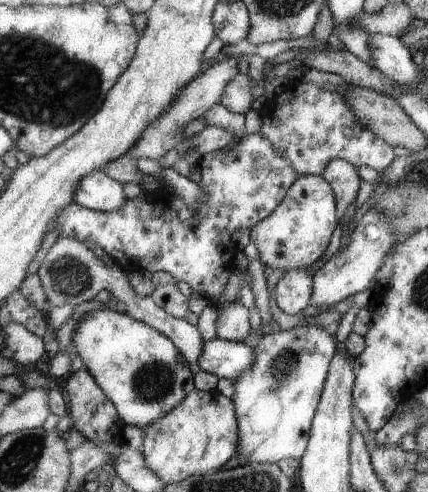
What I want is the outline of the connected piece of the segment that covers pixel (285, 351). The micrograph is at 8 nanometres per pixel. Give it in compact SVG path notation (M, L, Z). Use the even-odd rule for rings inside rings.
M312 325L290 331L278 330L259 337L253 351L255 363L234 381L234 394L231 396L236 406L240 436L236 457L241 459L241 465L277 463L282 458L301 459L305 456L306 444L309 444L308 432L312 432L313 418L320 406L330 360L336 352L336 338L323 328Z

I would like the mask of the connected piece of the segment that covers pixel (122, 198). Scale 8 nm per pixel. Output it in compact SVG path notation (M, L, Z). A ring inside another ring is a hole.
M95 170L84 177L77 186L74 202L95 211L112 212L128 201L123 184Z

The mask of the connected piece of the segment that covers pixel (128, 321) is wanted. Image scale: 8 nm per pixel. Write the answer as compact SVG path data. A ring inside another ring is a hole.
M108 308L88 312L74 329L72 343L126 425L142 428L154 424L195 389L188 361L174 342L125 312Z

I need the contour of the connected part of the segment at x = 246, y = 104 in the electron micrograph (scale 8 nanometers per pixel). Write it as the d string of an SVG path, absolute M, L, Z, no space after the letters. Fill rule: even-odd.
M238 73L224 87L218 104L226 106L234 113L245 115L253 104L252 87L253 82L249 75Z

